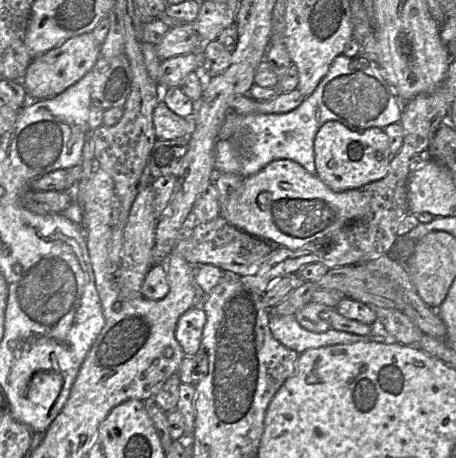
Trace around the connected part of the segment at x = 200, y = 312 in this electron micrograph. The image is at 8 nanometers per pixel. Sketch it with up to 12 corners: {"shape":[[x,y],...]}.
{"shape":[[200,304],[182,314],[175,337],[195,356],[206,324]]}

